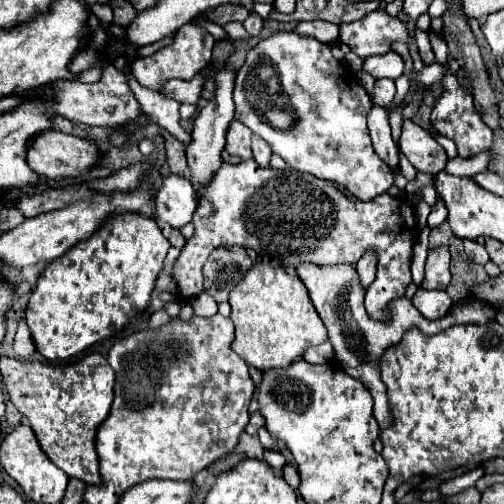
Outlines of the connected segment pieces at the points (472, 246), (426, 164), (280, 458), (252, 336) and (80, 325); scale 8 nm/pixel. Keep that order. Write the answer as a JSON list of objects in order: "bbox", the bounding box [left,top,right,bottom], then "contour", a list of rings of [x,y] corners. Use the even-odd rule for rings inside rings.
[{"bbox":[464,239,488,265],"contour":[[[464,239],[464,251],[468,253],[468,257],[474,261],[474,263],[480,263],[484,265],[488,261],[488,253],[484,249],[484,245],[472,241],[472,239]]]},{"bbox":[400,119,448,175],"contour":[[[412,119],[402,121],[400,151],[420,173],[436,175],[446,167],[448,161],[444,149],[436,143],[432,133],[416,125]]]},{"bbox":[264,449,286,473],"contour":[[[266,449],[266,451],[264,451],[264,461],[266,461],[276,473],[280,473],[282,467],[284,467],[284,463],[286,463],[284,455],[282,455],[280,451],[274,451],[274,449]]]},{"bbox":[230,263,326,369],"contour":[[[254,263],[244,279],[230,291],[232,323],[236,337],[232,349],[256,369],[286,367],[294,359],[300,359],[306,347],[326,341],[326,327],[308,297],[308,291],[300,277],[286,273],[280,265]]]},{"bbox":[26,213,170,359],"contour":[[[114,213],[104,219],[92,237],[76,243],[60,259],[50,263],[38,277],[36,287],[30,293],[30,303],[26,307],[26,323],[30,327],[36,349],[46,359],[68,359],[83,352],[96,342],[112,337],[122,329],[140,309],[148,307],[150,293],[154,289],[156,277],[162,271],[164,257],[170,249],[168,239],[162,235],[154,217],[142,213]]]}]

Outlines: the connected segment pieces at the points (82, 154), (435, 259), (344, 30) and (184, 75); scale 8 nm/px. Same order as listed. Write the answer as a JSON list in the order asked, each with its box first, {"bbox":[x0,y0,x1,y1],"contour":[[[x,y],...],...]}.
[{"bbox":[26,131,100,179],"contour":[[[42,131],[38,135],[34,135],[28,143],[26,143],[26,151],[28,151],[28,165],[32,171],[36,171],[38,175],[44,175],[48,179],[60,179],[60,177],[76,177],[80,173],[84,173],[86,169],[94,167],[100,161],[98,149],[80,137],[72,137],[60,131]]]},{"bbox":[422,245,450,289],"contour":[[[440,245],[428,251],[426,275],[422,289],[446,289],[450,283],[450,251],[448,245]]]},{"bbox":[340,9,406,57],"contour":[[[378,9],[358,23],[340,25],[340,41],[358,57],[382,55],[390,49],[390,43],[406,43],[406,29],[398,17],[390,17],[386,11]]]},{"bbox":[130,23,214,89],"contour":[[[186,23],[184,27],[178,29],[172,45],[156,51],[150,57],[134,59],[130,71],[138,79],[140,85],[150,87],[150,89],[158,89],[158,85],[164,83],[166,79],[174,79],[174,77],[176,79],[192,79],[194,75],[198,75],[204,67],[210,65],[212,47],[214,47],[214,37],[210,33],[206,33],[202,27],[198,27],[194,23]]]}]

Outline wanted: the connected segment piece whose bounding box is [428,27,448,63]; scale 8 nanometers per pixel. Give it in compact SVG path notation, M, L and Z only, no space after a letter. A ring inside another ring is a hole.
M431 27L428 30L429 41L435 56L435 59L439 63L443 63L448 59L448 47L443 37L438 37L432 33Z

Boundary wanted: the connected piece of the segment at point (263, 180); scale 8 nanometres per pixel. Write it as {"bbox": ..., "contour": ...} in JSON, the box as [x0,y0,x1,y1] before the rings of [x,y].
{"bbox":[172,159,418,319],"contour":[[[254,159],[242,163],[228,163],[222,161],[220,169],[214,173],[210,183],[202,187],[198,197],[198,207],[194,211],[192,223],[196,225],[194,235],[182,247],[180,257],[172,269],[172,281],[176,285],[174,295],[180,301],[190,301],[204,291],[202,285],[202,265],[212,249],[220,245],[240,245],[252,247],[258,251],[260,257],[268,257],[272,263],[280,263],[286,269],[294,269],[298,263],[356,263],[368,249],[378,251],[378,271],[376,279],[370,285],[370,293],[366,293],[366,311],[370,319],[386,319],[388,303],[392,299],[404,297],[410,277],[410,263],[412,263],[412,247],[416,243],[418,227],[416,227],[416,213],[410,205],[400,199],[392,199],[390,195],[380,195],[372,201],[358,201],[344,191],[340,191],[330,181],[322,181],[314,175],[306,175],[300,171],[278,171],[272,167],[258,167]]]}

